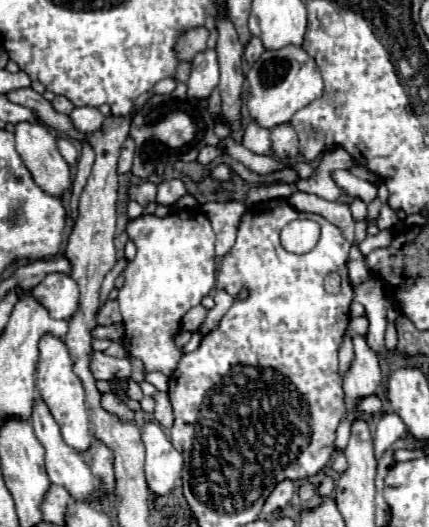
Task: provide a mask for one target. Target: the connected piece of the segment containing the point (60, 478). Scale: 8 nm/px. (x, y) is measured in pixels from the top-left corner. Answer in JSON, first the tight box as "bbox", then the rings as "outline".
{"bbox":[31,398,95,500],"outline":[[[35,398],[35,406],[33,406],[31,420],[33,420],[35,436],[39,438],[39,442],[45,448],[45,466],[47,466],[49,480],[53,484],[61,484],[75,500],[87,500],[87,496],[91,496],[95,492],[95,476],[87,468],[87,464],[83,462],[83,456],[79,452],[71,452],[71,446],[65,444],[65,440],[61,438],[59,426],[55,424],[49,408],[43,404],[41,398]]]}

